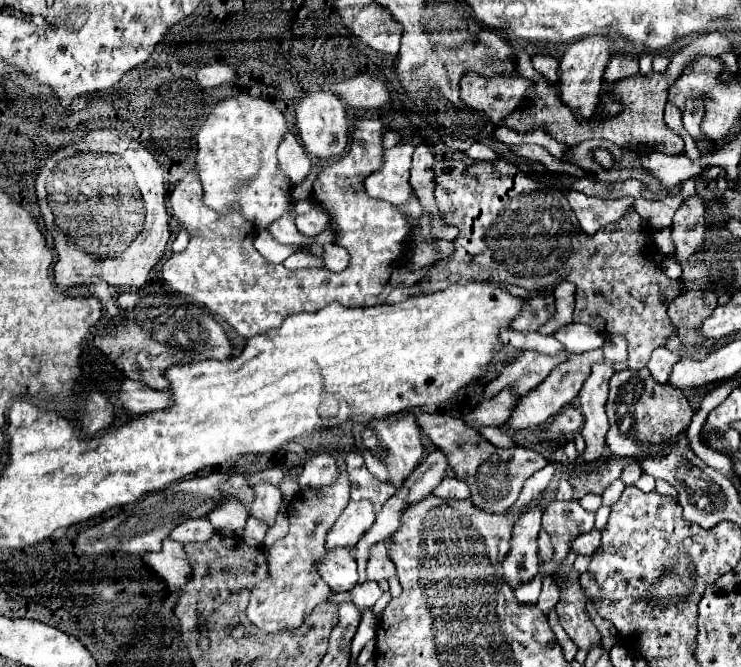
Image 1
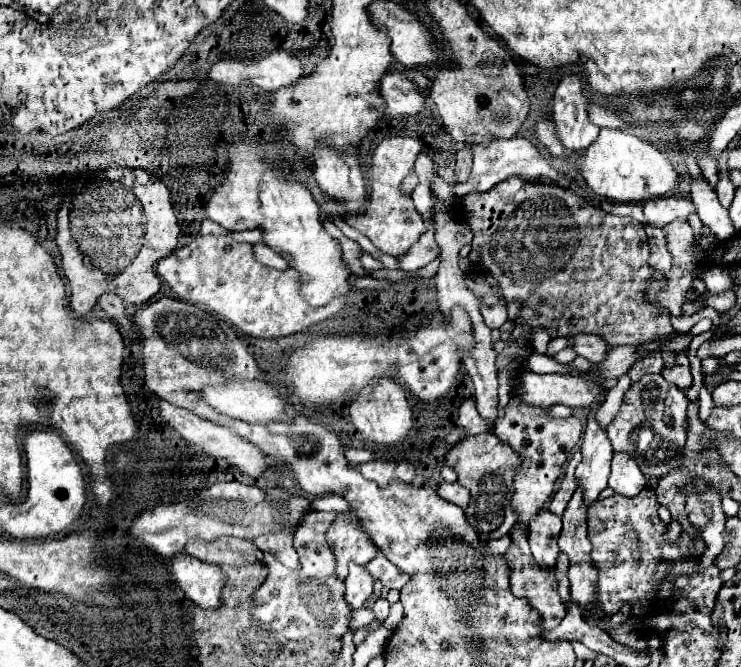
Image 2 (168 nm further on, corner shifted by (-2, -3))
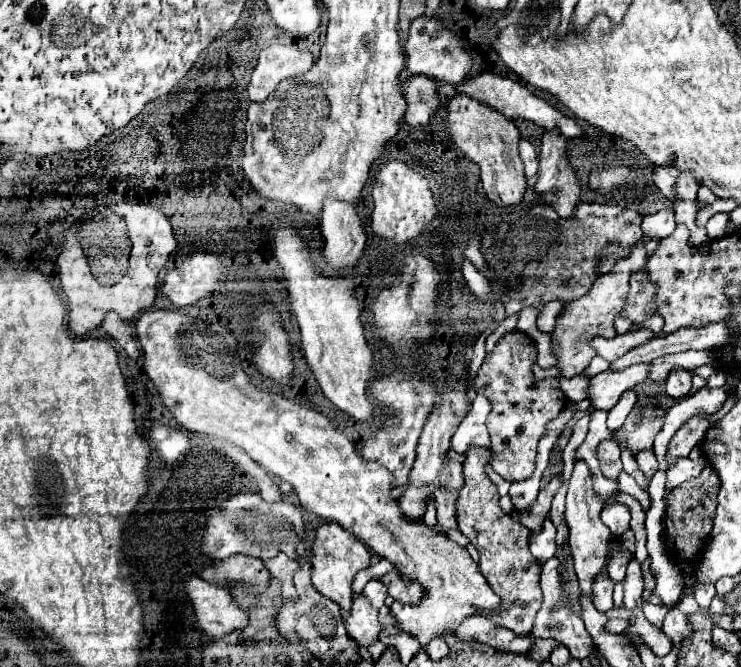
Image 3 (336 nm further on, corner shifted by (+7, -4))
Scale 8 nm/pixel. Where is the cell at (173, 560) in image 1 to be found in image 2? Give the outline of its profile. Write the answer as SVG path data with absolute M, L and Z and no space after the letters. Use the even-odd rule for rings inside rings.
M176 556L172 558L172 574L178 586L184 590L186 598L190 598L200 608L220 608L222 606L222 588L226 584L226 574L214 566L200 562L192 556Z

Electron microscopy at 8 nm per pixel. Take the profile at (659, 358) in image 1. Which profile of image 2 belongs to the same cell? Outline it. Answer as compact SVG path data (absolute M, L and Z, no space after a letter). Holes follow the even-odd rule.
M680 354L676 366L672 370L664 370L662 376L668 382L672 382L676 388L680 388L680 390L690 388L692 386L692 374L688 372L688 356L686 354Z

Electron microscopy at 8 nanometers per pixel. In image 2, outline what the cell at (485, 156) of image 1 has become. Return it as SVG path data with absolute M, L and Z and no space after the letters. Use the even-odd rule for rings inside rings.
M510 138L510 140L496 140L490 146L472 146L472 154L474 154L474 164L472 164L472 172L470 178L464 184L434 184L432 192L438 194L444 200L452 200L454 196L462 198L470 192L488 192L490 188L494 188L496 184L500 184L502 180L510 178L510 176L518 176L522 180L538 180L542 176L552 178L548 172L554 170L548 160L542 156L542 152L526 138Z

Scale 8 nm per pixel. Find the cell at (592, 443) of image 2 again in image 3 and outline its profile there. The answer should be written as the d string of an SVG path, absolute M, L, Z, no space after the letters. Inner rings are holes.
M585 461L575 463L573 475L569 479L569 491L567 491L567 509L565 509L565 521L569 527L569 549L575 561L575 573L579 579L579 587L583 593L591 595L591 583L595 575L601 571L601 567L607 563L605 561L605 549L607 549L607 539L611 537L611 531L603 525L599 513L603 509L603 503L599 495L593 491L593 475L587 467Z

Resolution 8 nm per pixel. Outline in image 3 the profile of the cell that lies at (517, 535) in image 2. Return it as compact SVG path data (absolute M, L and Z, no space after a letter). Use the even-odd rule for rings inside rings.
M469 447L465 453L465 463L463 463L463 487L459 491L459 499L457 499L457 523L461 533L465 533L469 537L469 541L479 549L481 559L479 559L479 569L483 571L485 579L491 583L493 591L503 599L503 609L499 614L492 615L491 621L499 627L507 627L519 635L525 635L533 629L535 623L535 615L543 603L543 593L539 587L539 575L541 575L541 563L529 553L527 547L527 537L529 537L529 529L523 527L521 523L515 523L501 507L499 507L499 493L497 493L497 485L493 485L493 481L487 477L485 473L485 465L491 461L491 451L483 449L483 447Z

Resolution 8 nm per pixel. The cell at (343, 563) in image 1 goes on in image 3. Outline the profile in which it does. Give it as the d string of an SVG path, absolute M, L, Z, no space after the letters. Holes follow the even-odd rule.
M355 593L351 611L341 611L341 617L343 617L345 629L357 643L361 643L363 647L369 647L371 643L377 641L381 623L377 619L377 609L371 605L365 593Z

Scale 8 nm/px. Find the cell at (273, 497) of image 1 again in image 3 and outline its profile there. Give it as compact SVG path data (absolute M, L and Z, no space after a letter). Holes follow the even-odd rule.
M279 553L279 555L271 557L271 559L265 559L263 563L271 571L271 575L281 579L283 599L293 599L297 595L295 593L295 585L293 585L293 573L295 573L297 563L293 563L293 559L289 559L285 553Z

